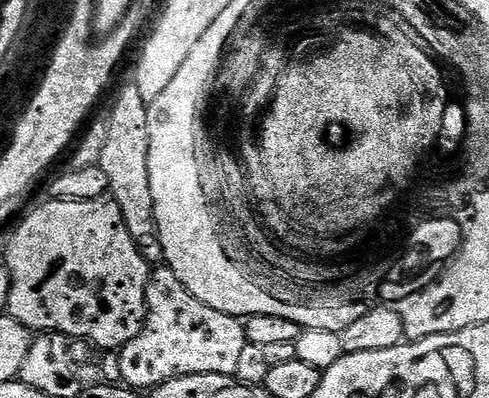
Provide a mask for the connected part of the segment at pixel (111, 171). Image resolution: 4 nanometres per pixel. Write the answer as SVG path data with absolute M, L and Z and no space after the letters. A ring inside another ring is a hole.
M128 85L120 91L116 104L112 107L112 113L107 116L110 133L107 134L106 147L102 150L99 167L109 178L111 198L115 199L118 209L122 209L122 215L126 221L126 229L130 229L130 237L134 237L134 245L142 253L142 257L149 265L160 265L165 262L164 249L158 225L156 224L156 213L154 197L156 192L150 185L150 114L149 100L142 97L142 93L135 85Z

